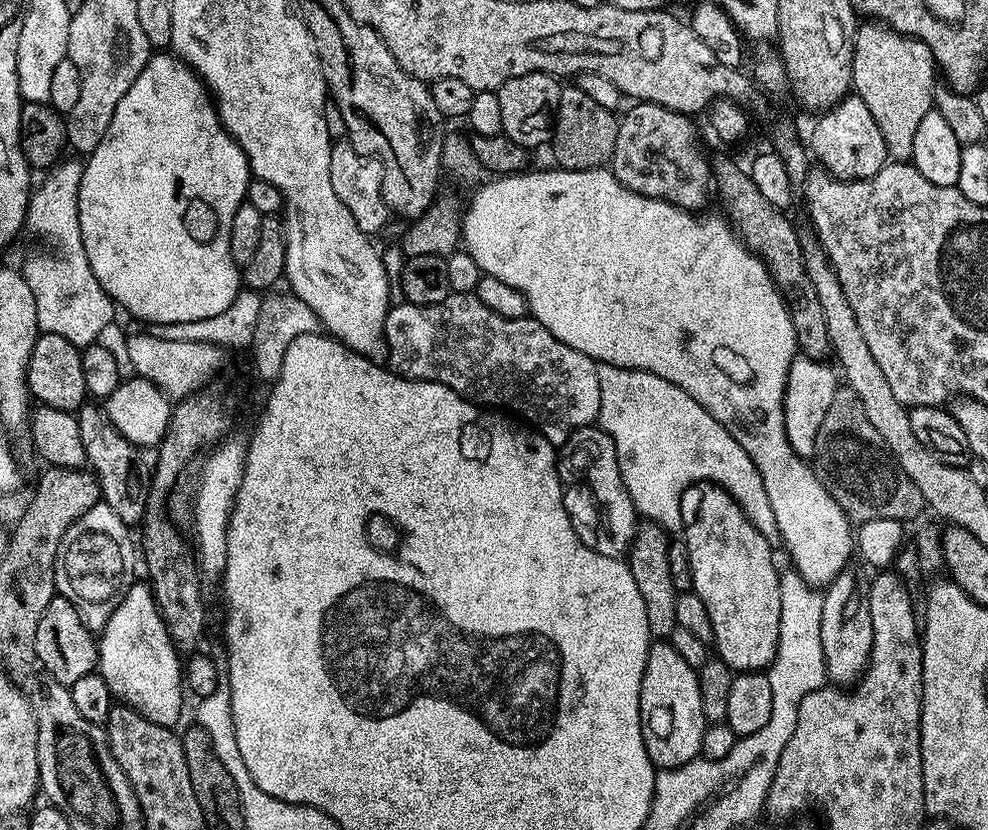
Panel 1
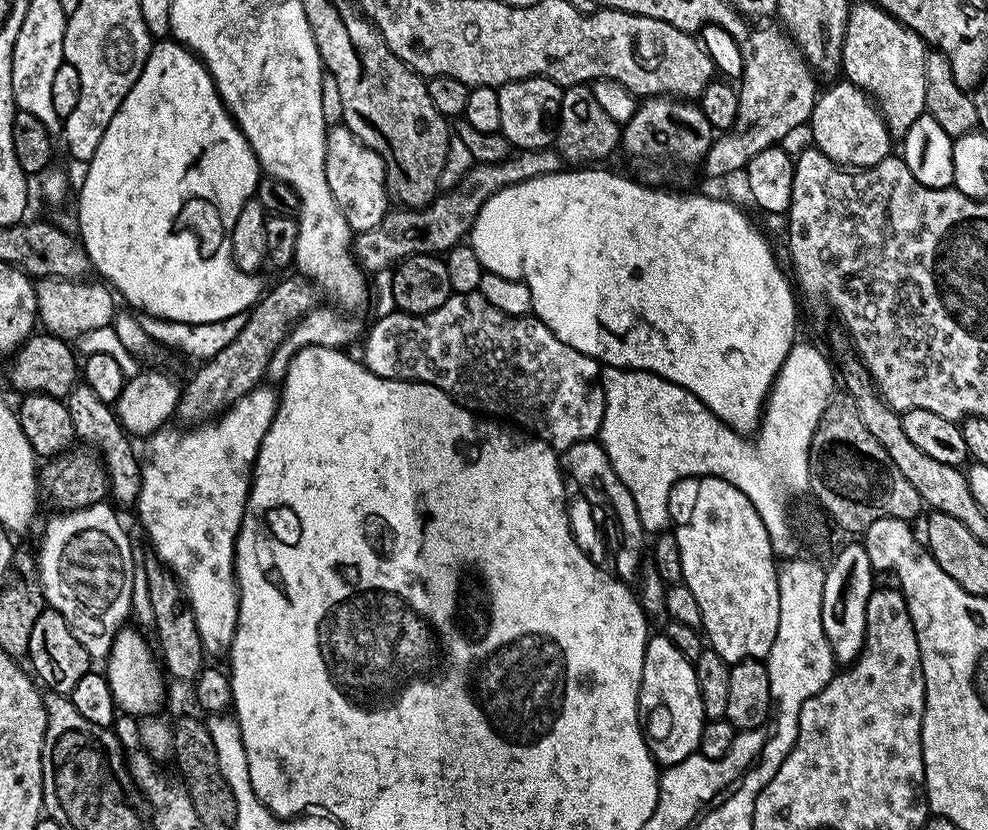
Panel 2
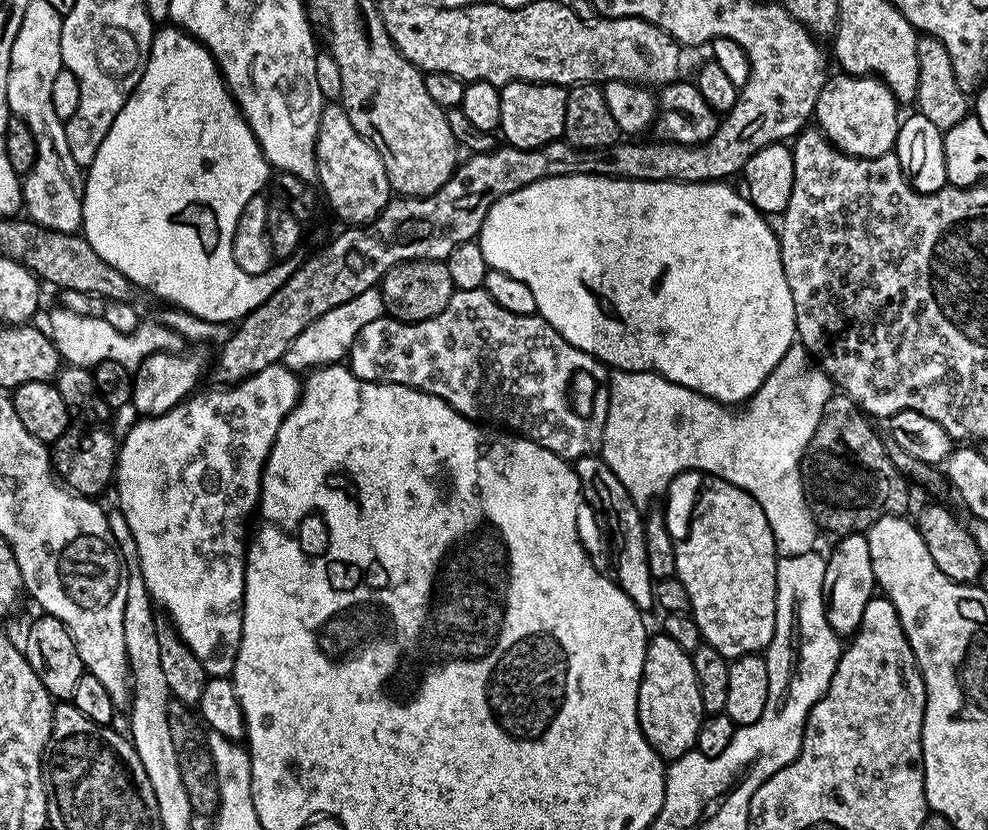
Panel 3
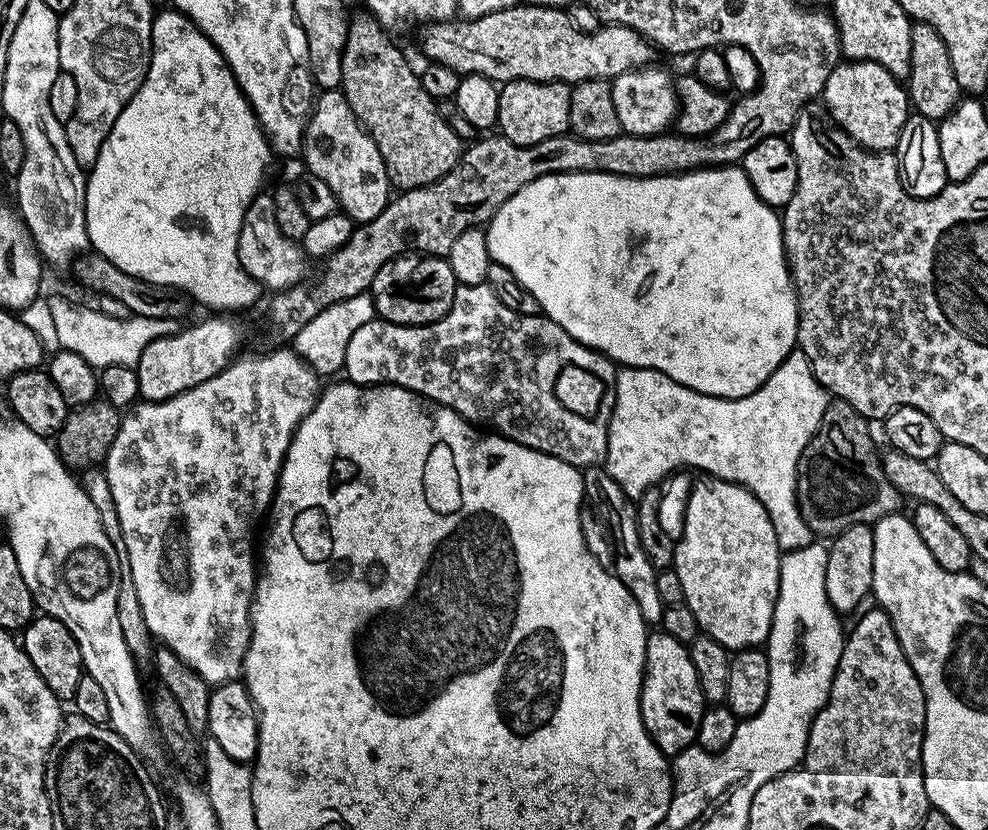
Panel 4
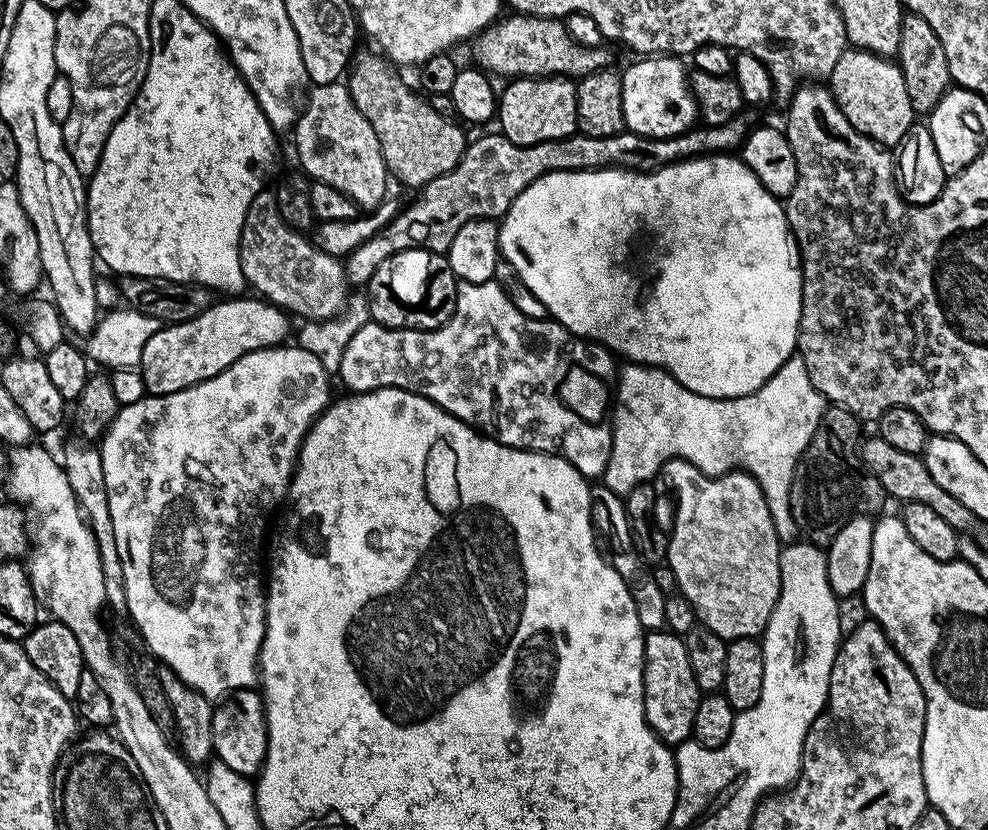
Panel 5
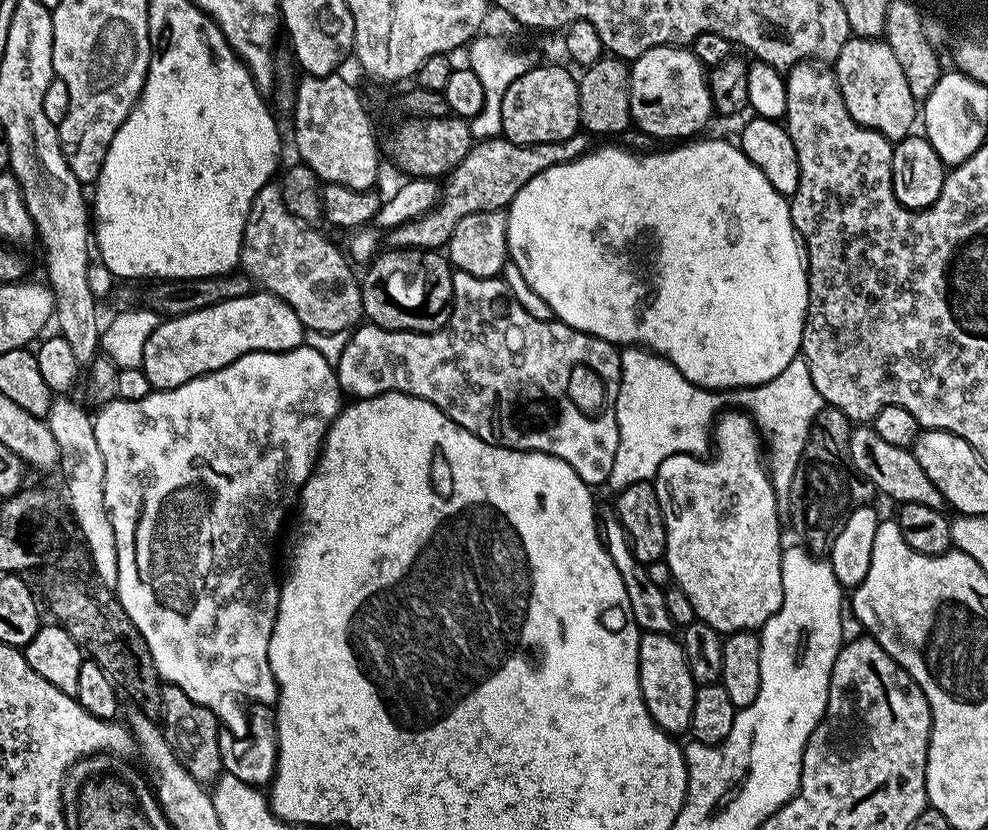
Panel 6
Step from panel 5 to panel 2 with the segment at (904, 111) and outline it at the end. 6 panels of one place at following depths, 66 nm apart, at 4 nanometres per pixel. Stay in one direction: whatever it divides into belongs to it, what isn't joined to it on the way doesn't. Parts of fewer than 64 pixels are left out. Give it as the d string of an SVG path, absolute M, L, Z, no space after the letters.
M847 82L839 83L830 85L825 92L823 89L817 95L810 121L811 143L818 150L822 150L822 154L826 154L826 158L830 158L833 165L843 166L848 170L872 168L893 151L894 138L888 133L879 108L868 95L858 86Z

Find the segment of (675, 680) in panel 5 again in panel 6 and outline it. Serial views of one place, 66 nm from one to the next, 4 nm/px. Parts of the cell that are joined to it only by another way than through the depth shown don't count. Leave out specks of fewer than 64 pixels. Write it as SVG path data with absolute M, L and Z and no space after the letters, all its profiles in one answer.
M644 632L638 646L638 674L642 698L653 722L669 734L687 733L690 714L694 714L694 694L698 685L692 681L679 639L667 632Z

